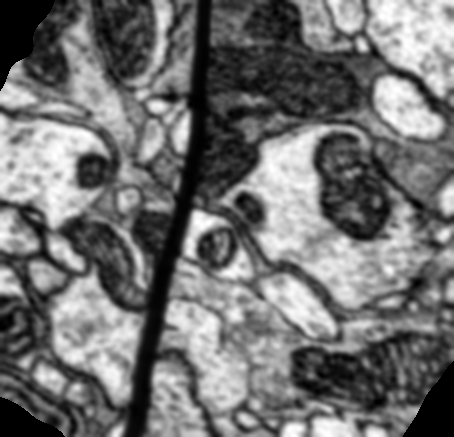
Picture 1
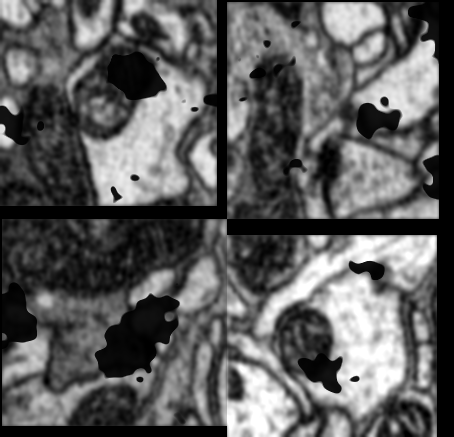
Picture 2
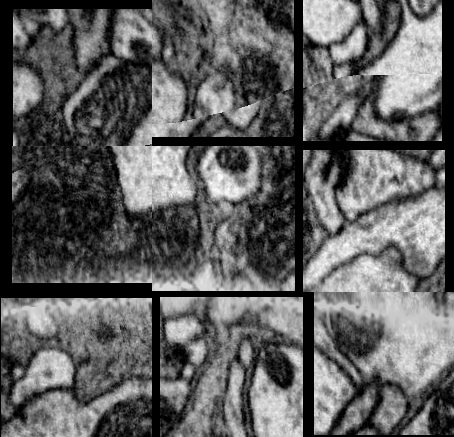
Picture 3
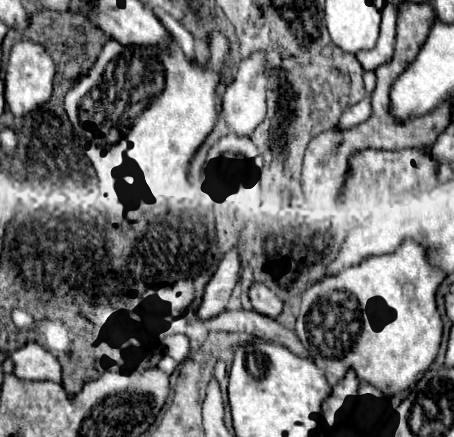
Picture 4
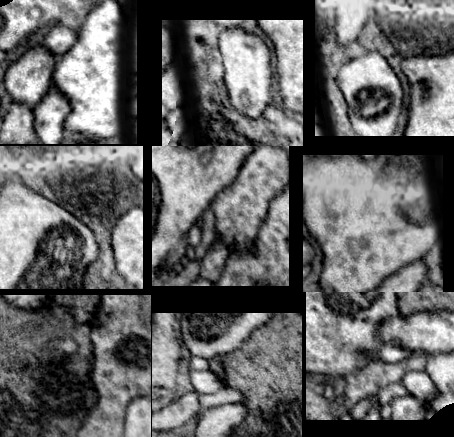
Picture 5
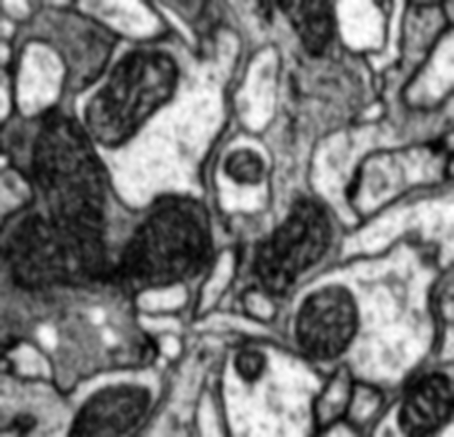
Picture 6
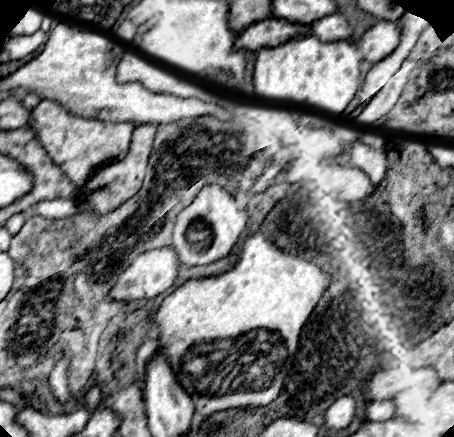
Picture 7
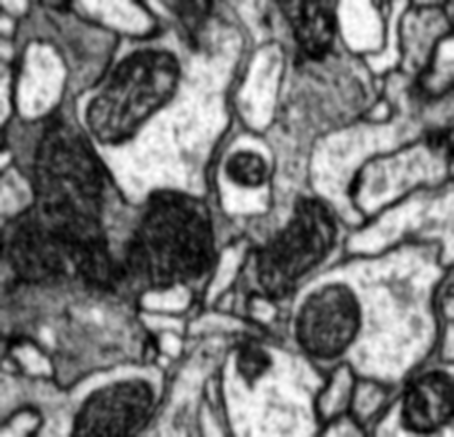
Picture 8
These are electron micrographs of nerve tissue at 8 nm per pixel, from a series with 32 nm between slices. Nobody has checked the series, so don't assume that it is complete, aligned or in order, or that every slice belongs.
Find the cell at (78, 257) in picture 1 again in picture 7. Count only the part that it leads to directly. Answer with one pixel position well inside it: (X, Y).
(271, 31)

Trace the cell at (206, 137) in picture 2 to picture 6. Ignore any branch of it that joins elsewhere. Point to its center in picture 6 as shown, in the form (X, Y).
(242, 172)

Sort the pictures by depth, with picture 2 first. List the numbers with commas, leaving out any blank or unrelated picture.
2, 3, 7, 4, 6, 8, 5, 1

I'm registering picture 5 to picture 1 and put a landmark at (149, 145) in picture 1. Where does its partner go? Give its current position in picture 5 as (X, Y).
(176, 412)

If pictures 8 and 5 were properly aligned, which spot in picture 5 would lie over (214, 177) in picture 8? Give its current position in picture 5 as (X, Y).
(403, 83)

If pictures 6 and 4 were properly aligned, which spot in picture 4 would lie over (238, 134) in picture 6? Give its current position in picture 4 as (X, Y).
(230, 134)

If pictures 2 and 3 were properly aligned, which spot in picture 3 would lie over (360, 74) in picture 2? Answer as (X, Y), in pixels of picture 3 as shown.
(338, 70)

